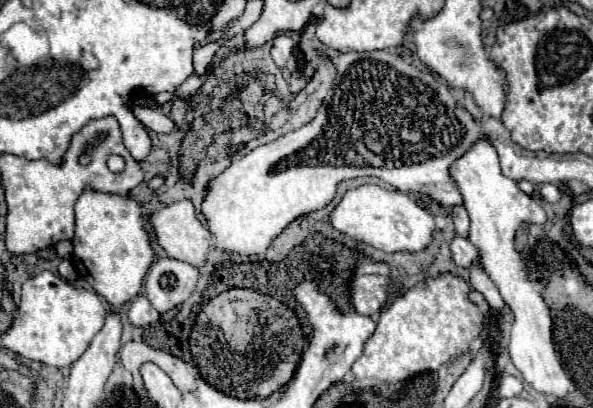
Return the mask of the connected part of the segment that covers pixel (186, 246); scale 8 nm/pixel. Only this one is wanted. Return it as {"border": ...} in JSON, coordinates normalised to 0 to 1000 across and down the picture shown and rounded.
{"border":[[[302,493],[302,498],[292,498],[285,507],[275,507],[261,527],[255,527],[251,542],[258,551],[265,596],[285,620],[285,630],[312,640],[312,645],[319,645],[319,650],[325,650],[332,659],[346,650],[349,625],[356,615],[359,576],[356,576],[352,556],[332,537],[332,522],[329,522],[322,493]]]}

